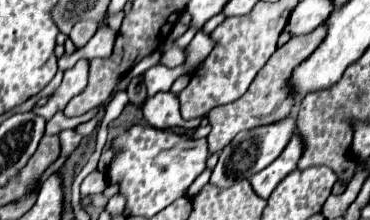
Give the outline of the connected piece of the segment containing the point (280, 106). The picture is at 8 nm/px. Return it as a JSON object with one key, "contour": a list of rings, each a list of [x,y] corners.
{"contour":[[[319,26],[313,32],[309,32],[305,36],[291,38],[287,44],[279,46],[273,52],[273,56],[267,60],[267,64],[257,72],[255,80],[251,82],[251,86],[247,88],[243,98],[231,102],[231,104],[225,104],[225,106],[217,106],[207,114],[209,124],[213,126],[211,134],[207,136],[209,154],[221,152],[243,130],[253,130],[253,128],[259,128],[259,126],[265,126],[265,124],[275,124],[275,122],[279,122],[279,120],[283,120],[283,118],[287,118],[291,114],[291,108],[295,106],[295,102],[289,96],[289,90],[285,86],[287,78],[291,76],[293,68],[297,64],[301,64],[323,42],[323,36],[325,36],[325,28]]]}

